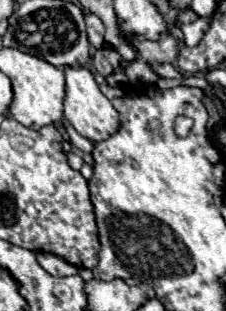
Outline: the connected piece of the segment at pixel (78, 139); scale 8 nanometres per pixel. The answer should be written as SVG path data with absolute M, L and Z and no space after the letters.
M66 126L66 130L68 130L68 134L70 134L70 141L74 146L87 153L92 152L93 142L78 134L78 132L76 132L72 126Z

